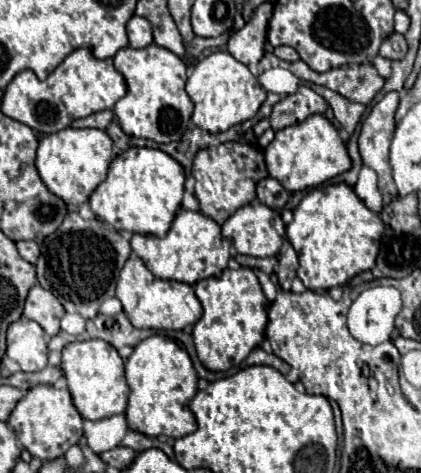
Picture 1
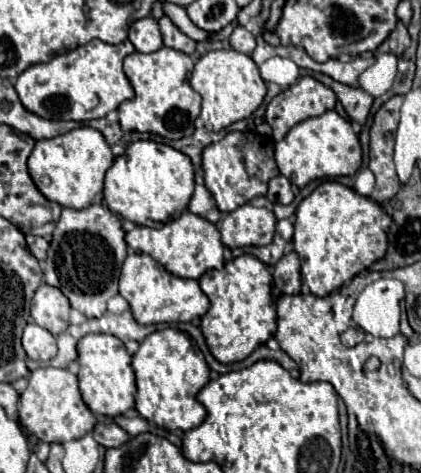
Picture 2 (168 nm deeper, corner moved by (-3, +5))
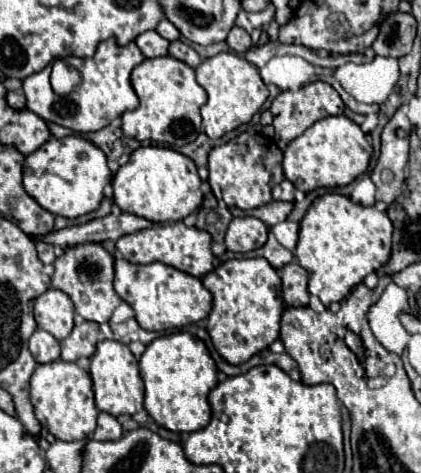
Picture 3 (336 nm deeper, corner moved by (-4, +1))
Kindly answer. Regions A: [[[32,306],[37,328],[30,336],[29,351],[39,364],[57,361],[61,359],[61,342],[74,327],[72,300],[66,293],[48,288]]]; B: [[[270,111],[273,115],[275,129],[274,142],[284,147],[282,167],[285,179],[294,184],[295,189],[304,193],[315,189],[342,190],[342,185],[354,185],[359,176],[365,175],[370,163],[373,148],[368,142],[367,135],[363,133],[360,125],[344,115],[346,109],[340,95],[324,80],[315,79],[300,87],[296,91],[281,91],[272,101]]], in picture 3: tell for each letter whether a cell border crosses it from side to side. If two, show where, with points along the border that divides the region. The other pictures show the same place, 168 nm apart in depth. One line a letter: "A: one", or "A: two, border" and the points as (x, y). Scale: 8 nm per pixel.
A: two, border (37, 328), (47, 330), (60, 342)
B: two, border (343, 114), (330, 115), (316, 120), (284, 147)

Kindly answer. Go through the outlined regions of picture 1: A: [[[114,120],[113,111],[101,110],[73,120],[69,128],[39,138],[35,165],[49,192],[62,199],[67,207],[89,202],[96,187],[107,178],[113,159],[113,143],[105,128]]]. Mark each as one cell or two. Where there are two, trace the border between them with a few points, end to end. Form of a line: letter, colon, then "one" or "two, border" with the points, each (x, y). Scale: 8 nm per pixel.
A: two, border (70, 127), (95, 127), (104, 130)

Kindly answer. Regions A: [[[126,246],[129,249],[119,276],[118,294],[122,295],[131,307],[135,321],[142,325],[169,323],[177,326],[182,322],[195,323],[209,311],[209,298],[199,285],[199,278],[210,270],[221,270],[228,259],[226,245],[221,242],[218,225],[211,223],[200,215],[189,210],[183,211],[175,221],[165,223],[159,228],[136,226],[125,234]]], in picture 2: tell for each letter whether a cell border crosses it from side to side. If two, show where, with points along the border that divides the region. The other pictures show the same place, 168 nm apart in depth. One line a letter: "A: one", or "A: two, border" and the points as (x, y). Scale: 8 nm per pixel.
A: two, border (129, 250), (148, 254), (166, 270), (177, 276), (197, 280)

